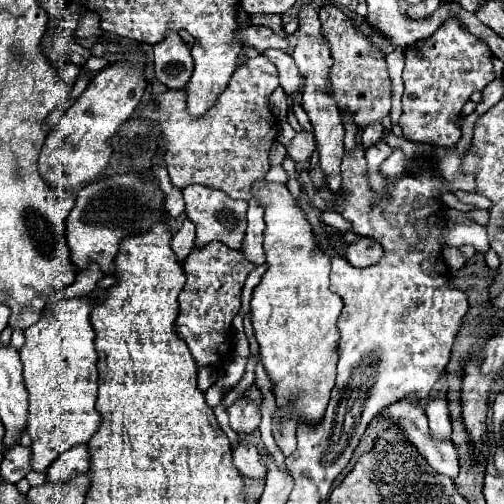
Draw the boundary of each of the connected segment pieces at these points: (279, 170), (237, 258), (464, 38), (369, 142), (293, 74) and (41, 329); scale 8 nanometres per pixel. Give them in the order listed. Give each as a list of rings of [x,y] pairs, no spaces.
[[[277,164],[277,166],[271,166],[269,168],[269,172],[265,174],[265,178],[263,178],[265,182],[277,182],[277,184],[287,184],[287,180],[289,180],[289,174],[285,172],[285,168],[281,166],[281,164]]]
[[[207,244],[203,250],[191,250],[183,270],[186,283],[178,297],[179,316],[175,320],[175,332],[185,340],[197,368],[211,366],[223,368],[233,356],[233,328],[231,322],[241,310],[241,290],[255,264],[239,250],[225,248],[225,244]]]
[[[455,16],[447,18],[433,36],[405,50],[405,94],[403,114],[399,118],[403,136],[411,142],[455,146],[461,136],[455,118],[471,94],[481,92],[493,78],[493,52],[489,46],[475,38]]]
[[[375,122],[375,124],[369,124],[365,130],[363,130],[363,136],[361,136],[361,144],[363,146],[373,146],[379,136],[383,134],[383,124],[381,122]]]
[[[267,50],[265,56],[269,56],[269,60],[273,60],[273,64],[279,70],[279,78],[281,78],[281,88],[285,90],[285,94],[291,98],[291,102],[301,104],[301,72],[295,64],[293,58],[289,58],[289,54],[285,54],[283,50]]]
[[[99,290],[91,292],[91,296],[79,296],[71,300],[59,300],[49,306],[51,312],[43,312],[41,320],[25,330],[25,346],[21,348],[21,364],[23,364],[23,380],[29,392],[29,424],[27,432],[33,440],[33,470],[47,472],[49,464],[57,460],[63,452],[73,448],[75,444],[87,444],[91,436],[97,432],[101,424],[101,414],[95,412],[95,394],[97,394],[97,352],[95,352],[95,332],[89,322],[89,314],[97,302],[101,302],[103,294]]]

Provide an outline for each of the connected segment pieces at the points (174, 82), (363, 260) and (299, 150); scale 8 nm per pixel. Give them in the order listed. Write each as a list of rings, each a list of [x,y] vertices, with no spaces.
[[[169,32],[159,44],[153,46],[155,76],[167,88],[185,88],[193,74],[191,50],[185,46],[181,36]]]
[[[359,238],[353,244],[349,244],[345,250],[345,260],[355,268],[371,266],[379,260],[379,256],[381,256],[381,248],[373,240],[361,240]]]
[[[303,130],[287,146],[287,156],[291,160],[295,160],[295,162],[305,162],[305,160],[309,160],[309,156],[313,154],[313,150],[315,150],[313,134],[309,134],[309,132]]]

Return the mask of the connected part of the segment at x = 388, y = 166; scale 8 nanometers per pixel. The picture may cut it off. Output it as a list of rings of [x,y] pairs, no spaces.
[[[393,148],[393,152],[389,154],[389,158],[381,164],[381,172],[385,176],[399,176],[401,172],[405,172],[405,162],[409,158],[403,154],[401,148]]]

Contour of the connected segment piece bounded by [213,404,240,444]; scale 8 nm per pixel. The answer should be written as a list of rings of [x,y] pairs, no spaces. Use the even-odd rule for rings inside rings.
[[[221,404],[213,409],[219,427],[227,435],[231,444],[235,444],[239,440],[239,435],[230,427],[228,413]]]

